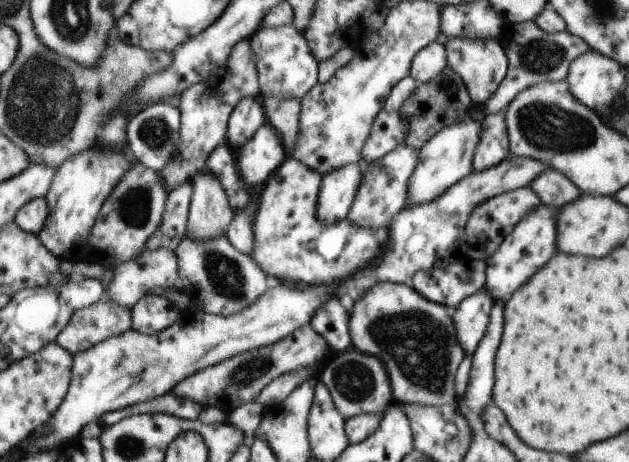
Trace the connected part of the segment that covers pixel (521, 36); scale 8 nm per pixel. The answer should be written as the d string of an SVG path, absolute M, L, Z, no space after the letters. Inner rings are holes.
M535 21L505 24L497 41L507 53L507 76L492 97L489 97L485 103L481 103L479 107L470 107L466 117L479 115L484 118L487 115L503 113L525 89L543 84L545 81L566 80L572 62L590 51L590 48L579 37L569 34L566 30L553 34L544 33Z

